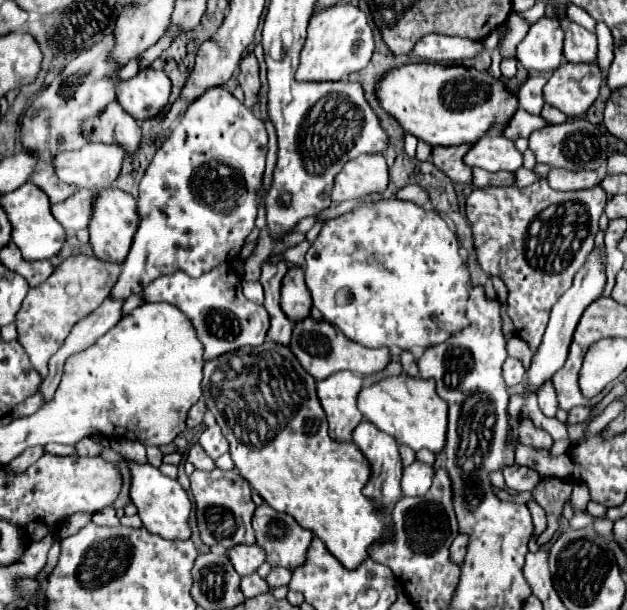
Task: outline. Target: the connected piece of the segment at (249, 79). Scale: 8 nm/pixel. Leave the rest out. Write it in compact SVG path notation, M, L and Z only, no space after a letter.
M248 54L246 58L242 58L240 62L240 72L238 72L238 82L240 88L244 90L244 106L248 110L254 108L256 100L258 100L258 90L260 90L260 78L258 78L258 62L254 54Z

